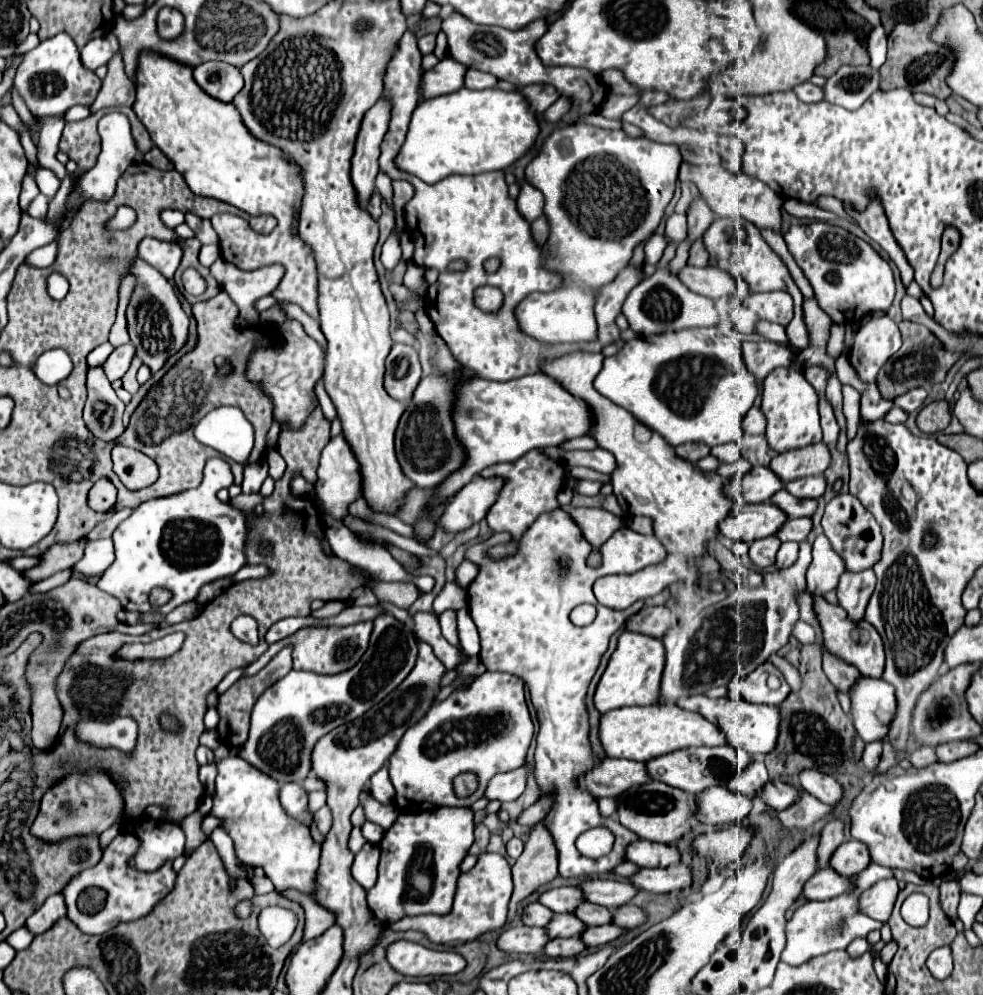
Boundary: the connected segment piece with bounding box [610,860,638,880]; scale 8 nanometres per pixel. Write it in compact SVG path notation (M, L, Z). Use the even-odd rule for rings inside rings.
M624 860L624 864L620 862L620 864L612 870L612 874L610 874L610 876L618 878L618 880L620 880L620 878L630 878L636 870L638 870L638 866L636 866L636 864L630 864L628 860Z

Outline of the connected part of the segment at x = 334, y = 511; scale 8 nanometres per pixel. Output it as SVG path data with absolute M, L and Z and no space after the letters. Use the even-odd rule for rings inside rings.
M340 436L332 438L326 448L322 450L317 469L317 481L314 484L314 492L320 503L322 511L326 514L332 514L336 520L342 520L342 516L348 514L348 504L354 502L362 494L362 478L358 472L358 462L354 460L354 454L346 440Z

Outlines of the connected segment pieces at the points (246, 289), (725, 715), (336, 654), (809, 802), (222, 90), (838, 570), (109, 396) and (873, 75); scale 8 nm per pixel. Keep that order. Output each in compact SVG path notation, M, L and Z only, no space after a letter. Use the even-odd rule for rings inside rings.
M222 258L210 266L214 278L222 282L222 290L234 300L234 304L240 310L240 316L248 322L254 324L260 320L258 312L254 310L254 302L262 296L268 296L278 282L284 276L284 266L282 264L272 264L254 272L244 272Z
M696 696L696 698L680 698L678 706L690 712L698 712L706 720L710 720L714 726L724 732L730 746L736 750L748 752L750 756L764 756L774 750L774 740L778 736L778 708L764 706L764 704L750 704L744 700L730 700L730 698L708 698L708 696Z
M370 620L352 624L352 626L344 626L344 628L302 628L298 634L272 644L268 648L268 652L262 654L254 664L250 664L242 676L254 676L256 672L260 672L284 646L292 646L294 670L308 670L308 672L314 672L314 674L346 672L346 670L354 668L358 664L360 656L366 652L370 632L372 632L372 622Z
M782 776L782 782L798 788L798 800L790 808L778 812L778 818L780 818L782 826L808 830L808 826L812 826L818 818L832 812L832 806L826 806L820 800L814 800L814 796L806 794L806 790L800 788L800 784L794 776Z
M206 62L194 68L194 82L208 96L220 102L232 102L234 96L244 86L244 80L238 68L230 64L218 64L218 62Z
M820 534L812 548L812 562L806 574L808 592L824 596L826 592L838 586L838 578L844 572L842 558L830 548L830 542L824 534Z
M102 366L90 367L86 380L87 398L84 422L102 440L114 440L124 432L124 402L112 390Z
M844 64L822 86L824 100L846 110L858 110L870 98L870 94L878 90L878 82L878 70L870 66Z

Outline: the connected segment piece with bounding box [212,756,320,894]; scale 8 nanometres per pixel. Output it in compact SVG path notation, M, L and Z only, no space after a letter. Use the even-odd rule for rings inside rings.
M228 756L218 764L212 814L224 820L222 828L234 840L234 850L240 864L246 868L260 866L278 892L284 888L296 888L310 894L320 860L320 846L310 838L308 828L290 818L280 806L278 790L280 784L276 780L270 780L270 776L258 772L258 768L240 756Z

